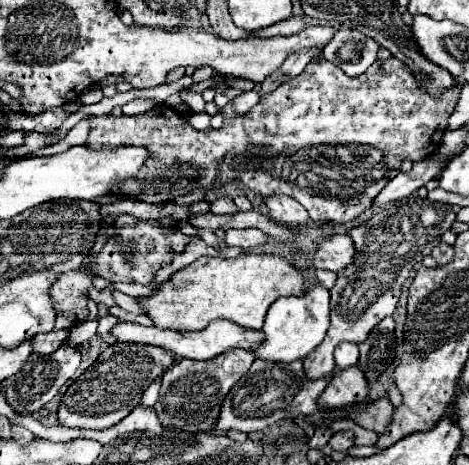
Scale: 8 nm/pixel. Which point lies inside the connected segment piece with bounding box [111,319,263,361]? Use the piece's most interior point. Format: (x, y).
(222, 335)

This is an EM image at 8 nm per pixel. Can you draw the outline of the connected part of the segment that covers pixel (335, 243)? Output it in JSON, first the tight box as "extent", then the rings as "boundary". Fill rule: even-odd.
{"extent":[315,235,355,273],"boundary":[[[333,235],[325,239],[315,253],[315,267],[339,273],[353,263],[355,245],[349,235]]]}

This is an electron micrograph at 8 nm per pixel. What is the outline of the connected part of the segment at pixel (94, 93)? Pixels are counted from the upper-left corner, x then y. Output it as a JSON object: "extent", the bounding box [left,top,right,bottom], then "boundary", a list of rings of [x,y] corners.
{"extent":[79,85,103,105],"boundary":[[[97,85],[97,87],[91,87],[89,91],[85,91],[81,97],[79,97],[79,101],[83,103],[83,105],[89,105],[89,103],[99,103],[103,99],[103,93],[101,93],[101,87]]]}

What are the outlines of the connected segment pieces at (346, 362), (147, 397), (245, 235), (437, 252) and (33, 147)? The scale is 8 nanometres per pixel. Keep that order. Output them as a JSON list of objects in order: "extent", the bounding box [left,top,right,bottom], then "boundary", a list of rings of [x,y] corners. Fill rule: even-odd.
[{"extent":[335,343,359,369],"boundary":[[[341,343],[335,349],[335,363],[339,369],[357,365],[359,361],[359,347],[355,343]]]},{"extent":[141,375,163,405],"boundary":[[[159,375],[159,377],[153,381],[153,385],[145,391],[145,395],[143,395],[143,399],[141,399],[141,405],[155,405],[157,395],[159,395],[159,387],[161,387],[161,377],[163,377],[163,375]]]},{"extent":[227,227,265,249],"boundary":[[[249,227],[249,229],[229,229],[227,233],[227,247],[241,247],[241,249],[253,249],[261,243],[265,243],[265,233],[261,229]]]},{"extent":[431,245,453,267],"boundary":[[[437,245],[433,251],[431,251],[431,257],[437,261],[439,267],[447,265],[453,261],[453,247],[451,245]]]},{"extent":[3,133,53,157],"boundary":[[[31,133],[21,147],[15,147],[15,149],[3,151],[3,153],[5,153],[5,157],[25,157],[29,151],[37,151],[37,149],[47,147],[51,143],[53,143],[53,135],[51,133]]]}]

